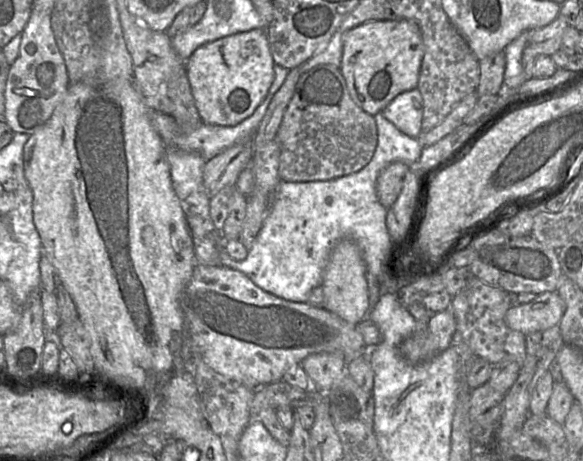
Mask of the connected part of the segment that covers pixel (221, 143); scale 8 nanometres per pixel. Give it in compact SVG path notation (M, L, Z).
M275 63L273 70L274 79L268 93L252 115L234 126L201 124L194 132L178 136L174 140L173 146L166 146L167 152L174 150L193 151L209 160L243 139L253 139L268 105L283 84L289 71Z

